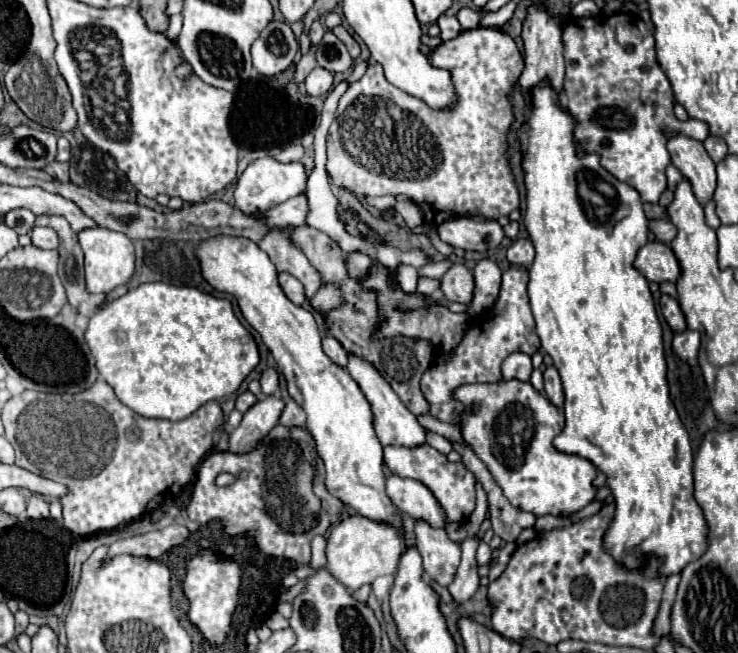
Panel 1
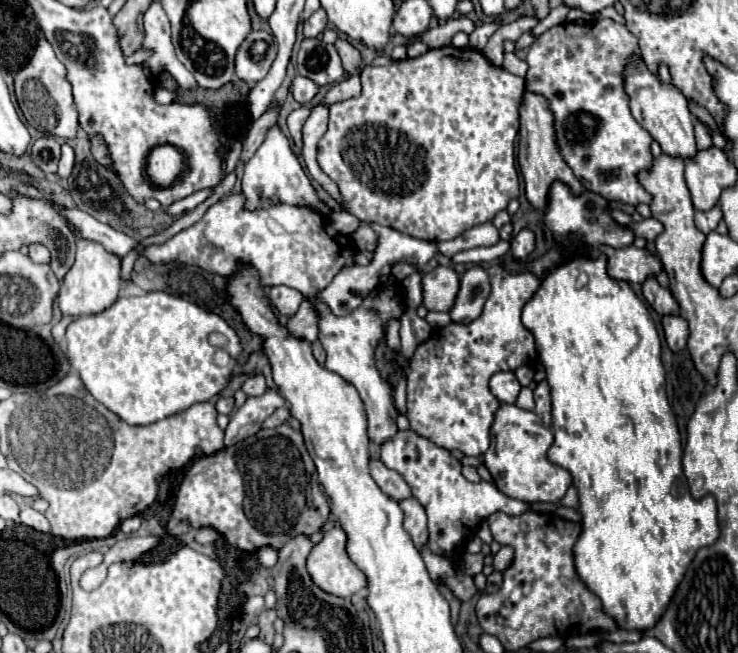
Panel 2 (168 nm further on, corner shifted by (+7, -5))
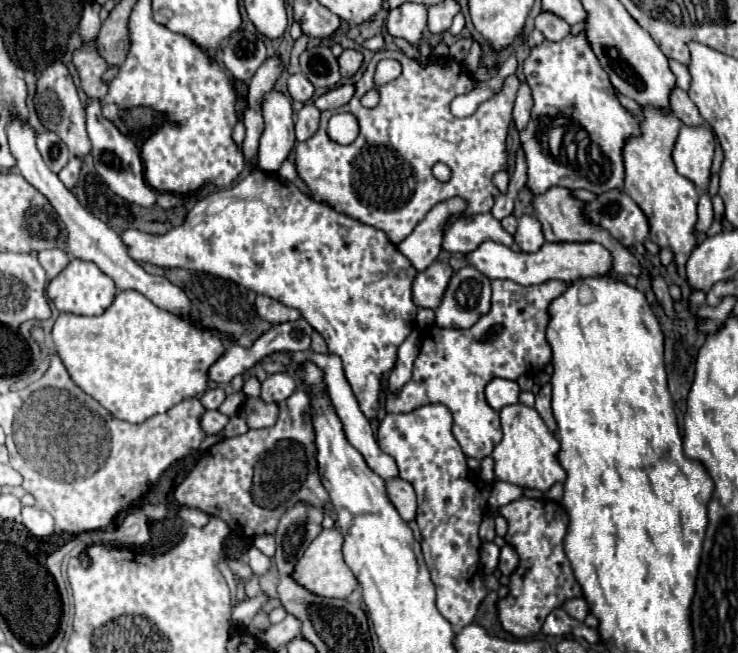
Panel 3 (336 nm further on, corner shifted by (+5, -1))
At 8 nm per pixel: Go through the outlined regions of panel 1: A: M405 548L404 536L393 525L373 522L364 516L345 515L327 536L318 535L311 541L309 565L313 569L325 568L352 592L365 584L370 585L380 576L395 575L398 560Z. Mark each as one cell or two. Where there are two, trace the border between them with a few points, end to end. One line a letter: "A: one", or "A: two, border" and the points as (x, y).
A: two, border (326, 536), (325, 552), (325, 567)

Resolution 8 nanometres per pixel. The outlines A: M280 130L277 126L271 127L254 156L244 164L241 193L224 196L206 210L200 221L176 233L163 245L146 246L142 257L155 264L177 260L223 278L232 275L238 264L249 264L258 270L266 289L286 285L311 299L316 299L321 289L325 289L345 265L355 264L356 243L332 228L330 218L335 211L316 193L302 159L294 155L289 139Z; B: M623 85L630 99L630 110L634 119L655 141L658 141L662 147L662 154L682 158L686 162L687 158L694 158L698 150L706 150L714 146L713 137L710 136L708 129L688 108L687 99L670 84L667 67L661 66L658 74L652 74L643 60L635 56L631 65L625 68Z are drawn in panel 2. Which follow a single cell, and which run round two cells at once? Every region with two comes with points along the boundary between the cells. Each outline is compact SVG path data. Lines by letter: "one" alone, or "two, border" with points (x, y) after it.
A: two, border (242, 192), (243, 205), (249, 210), (283, 202), (311, 208), (329, 218)
B: two, border (694, 117), (692, 119), (694, 143), (698, 149)

